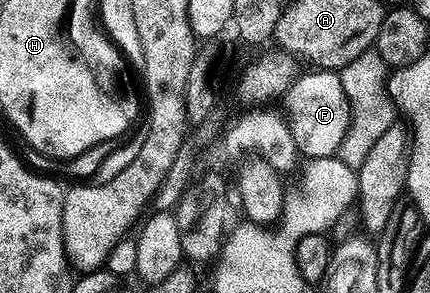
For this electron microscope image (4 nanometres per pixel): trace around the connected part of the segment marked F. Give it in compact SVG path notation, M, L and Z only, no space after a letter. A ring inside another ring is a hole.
M330 69L307 71L304 77L296 76L287 90L287 103L292 115L289 124L297 148L304 158L334 157L351 125L351 105L338 72Z

